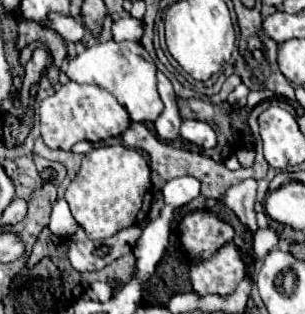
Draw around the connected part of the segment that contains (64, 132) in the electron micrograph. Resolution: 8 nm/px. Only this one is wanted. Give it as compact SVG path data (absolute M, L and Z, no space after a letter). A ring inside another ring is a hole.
M74 81L64 83L56 89L52 97L40 103L40 127L42 139L50 149L70 151L78 141L102 141L108 137L118 137L130 127L128 111L116 101L114 95L96 85L78 85Z

